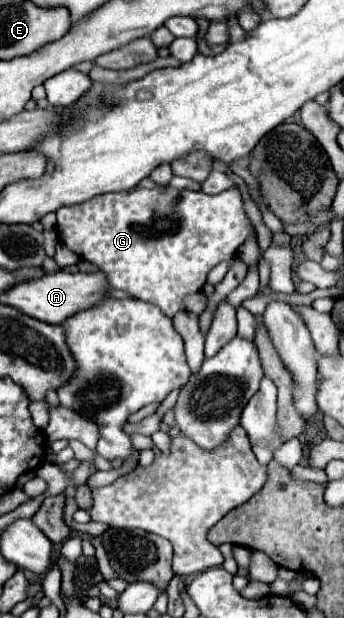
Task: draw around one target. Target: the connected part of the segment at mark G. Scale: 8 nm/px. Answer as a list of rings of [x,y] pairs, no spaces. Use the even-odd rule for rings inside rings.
[[[143,179],[137,187],[129,189],[129,191],[119,191],[119,193],[103,193],[99,197],[93,197],[91,201],[85,201],[85,203],[79,203],[79,205],[71,205],[71,207],[61,207],[57,211],[57,235],[59,235],[59,241],[63,245],[67,245],[73,253],[77,253],[81,259],[97,265],[105,275],[107,275],[107,281],[113,289],[121,289],[125,293],[129,293],[131,297],[135,299],[141,299],[141,301],[147,301],[147,303],[153,303],[157,307],[163,309],[163,313],[167,317],[175,317],[177,311],[183,309],[183,301],[185,297],[193,295],[193,293],[199,293],[207,281],[207,273],[223,263],[223,261],[229,261],[233,259],[237,247],[247,239],[251,231],[251,223],[249,219],[245,217],[245,211],[243,211],[243,201],[241,201],[241,193],[237,187],[233,187],[231,191],[223,191],[219,195],[207,195],[203,191],[189,191],[189,189],[175,189],[171,185],[157,185],[153,183],[151,179]]]

